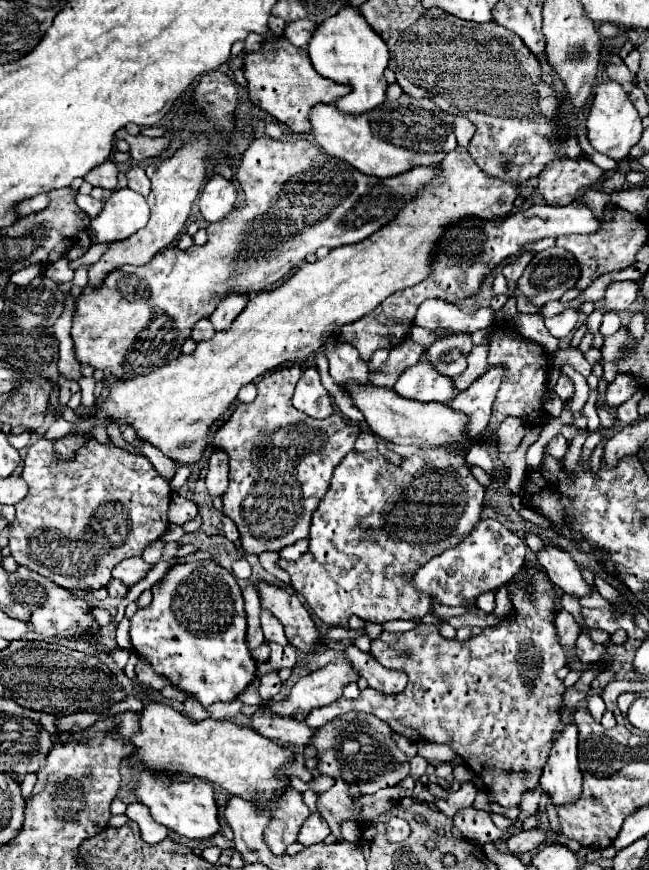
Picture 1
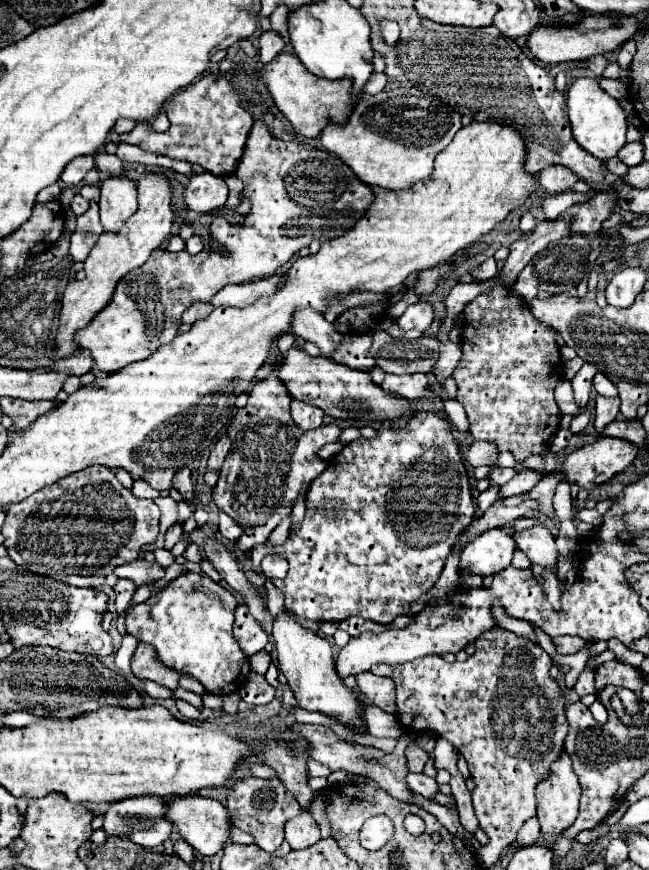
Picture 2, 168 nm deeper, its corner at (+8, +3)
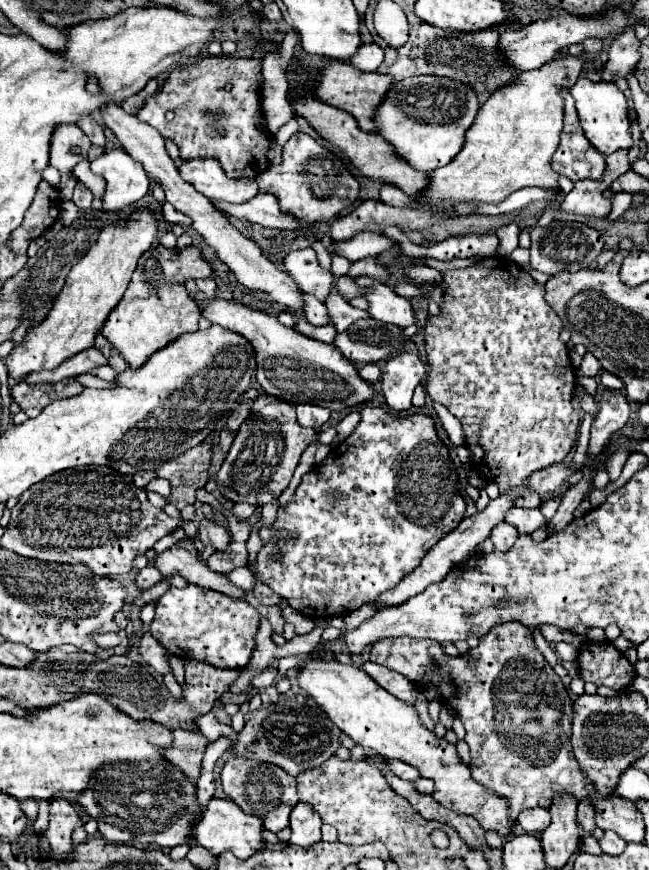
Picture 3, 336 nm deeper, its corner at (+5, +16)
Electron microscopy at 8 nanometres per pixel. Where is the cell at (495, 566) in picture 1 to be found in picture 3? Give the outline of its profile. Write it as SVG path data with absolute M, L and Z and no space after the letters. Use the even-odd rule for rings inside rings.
M508 522L496 524L490 534L490 540L494 542L496 550L500 550L500 552L508 552L514 546L516 538L518 538L518 530L514 530L514 526Z

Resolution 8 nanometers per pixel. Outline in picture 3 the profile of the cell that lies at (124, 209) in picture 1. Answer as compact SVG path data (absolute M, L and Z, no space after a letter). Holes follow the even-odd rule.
M122 148L106 150L100 158L92 160L90 166L94 174L106 180L106 194L102 200L106 212L126 212L150 190L152 182L142 164L130 158Z

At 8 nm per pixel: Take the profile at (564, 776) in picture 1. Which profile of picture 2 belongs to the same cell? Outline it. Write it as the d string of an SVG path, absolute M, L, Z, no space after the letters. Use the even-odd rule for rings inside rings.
M561 751L559 757L551 763L549 777L539 781L539 785L537 785L537 817L539 817L539 823L541 823L543 839L549 845L555 843L555 839L561 835L563 829L567 829L567 825L571 825L571 821L575 821L577 809L579 809L579 797L581 797L579 779L575 777L569 755L565 751Z

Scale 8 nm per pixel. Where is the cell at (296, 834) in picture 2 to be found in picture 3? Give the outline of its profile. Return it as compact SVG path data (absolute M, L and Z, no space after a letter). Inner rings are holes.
M298 802L290 814L290 844L310 848L320 840L320 816L310 808L310 804Z

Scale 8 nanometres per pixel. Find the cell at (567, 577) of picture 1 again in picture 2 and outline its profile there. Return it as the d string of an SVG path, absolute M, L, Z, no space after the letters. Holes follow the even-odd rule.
M533 525L521 533L513 533L513 539L533 565L537 563L545 569L557 567L559 553L555 549L555 539L545 525Z

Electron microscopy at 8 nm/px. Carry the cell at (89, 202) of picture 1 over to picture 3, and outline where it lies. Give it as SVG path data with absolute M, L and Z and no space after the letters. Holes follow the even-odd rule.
M78 182L76 188L74 188L72 202L74 202L80 210L90 210L90 204L92 204L92 192L90 192L82 182Z

